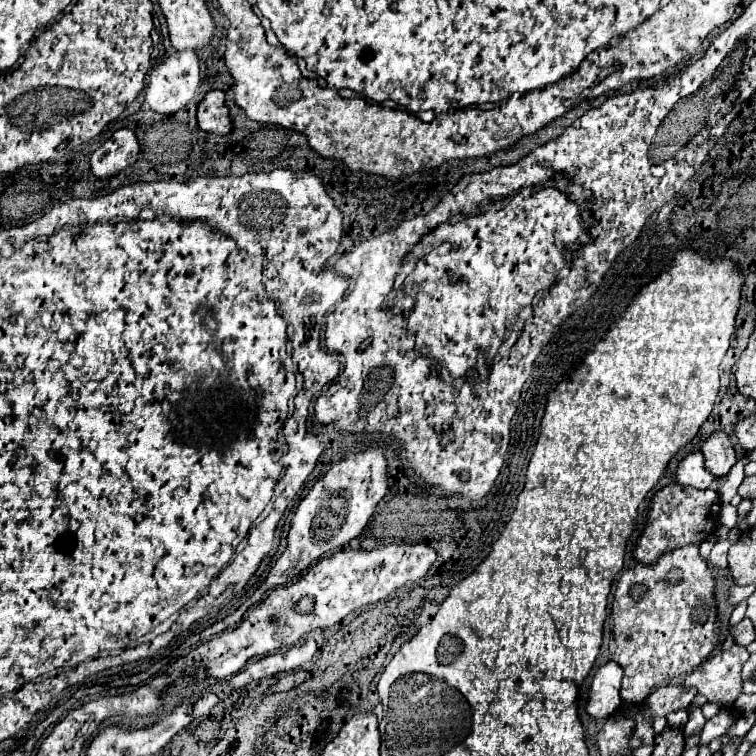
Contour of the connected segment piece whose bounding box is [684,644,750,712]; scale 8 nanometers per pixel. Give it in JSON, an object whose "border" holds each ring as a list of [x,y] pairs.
{"border":[[[734,644],[730,650],[706,658],[692,674],[686,676],[684,688],[696,688],[698,694],[706,696],[720,710],[730,712],[736,698],[742,694],[742,666],[750,658],[746,646]]]}

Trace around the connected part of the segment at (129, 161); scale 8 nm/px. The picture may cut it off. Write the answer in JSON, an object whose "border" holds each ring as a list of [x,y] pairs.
{"border":[[[130,128],[116,130],[110,140],[106,140],[90,158],[92,174],[96,178],[112,178],[124,168],[132,166],[138,158],[140,144]]]}

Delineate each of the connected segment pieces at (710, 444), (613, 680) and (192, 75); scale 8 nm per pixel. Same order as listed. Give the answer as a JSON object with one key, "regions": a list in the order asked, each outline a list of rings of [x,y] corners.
{"regions":[[[[714,432],[706,442],[702,444],[702,454],[706,458],[706,470],[714,476],[726,476],[730,468],[736,464],[736,454],[730,454],[730,448],[724,446],[724,434]]],[[[606,662],[602,668],[596,670],[590,686],[590,700],[588,700],[588,714],[594,718],[606,718],[622,706],[620,698],[620,680],[624,670],[616,662]]],[[[182,50],[168,56],[150,72],[146,86],[146,104],[160,114],[182,110],[200,86],[200,62],[194,50]]]]}

